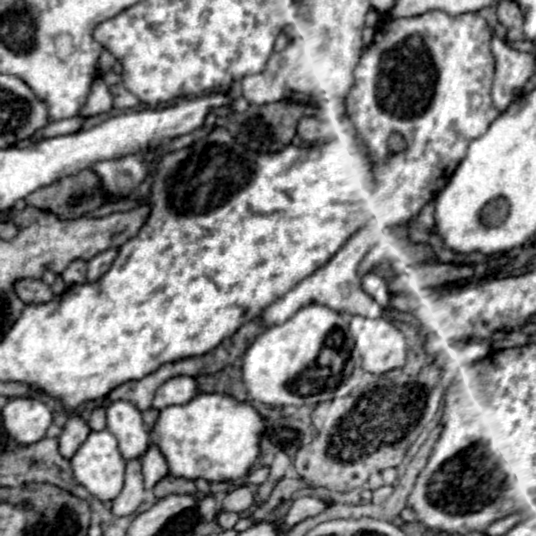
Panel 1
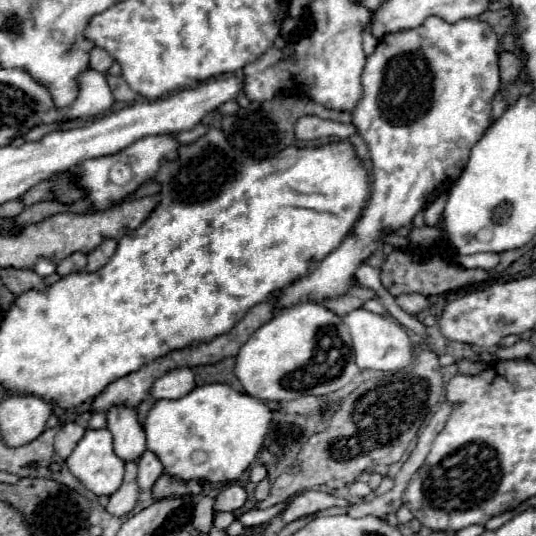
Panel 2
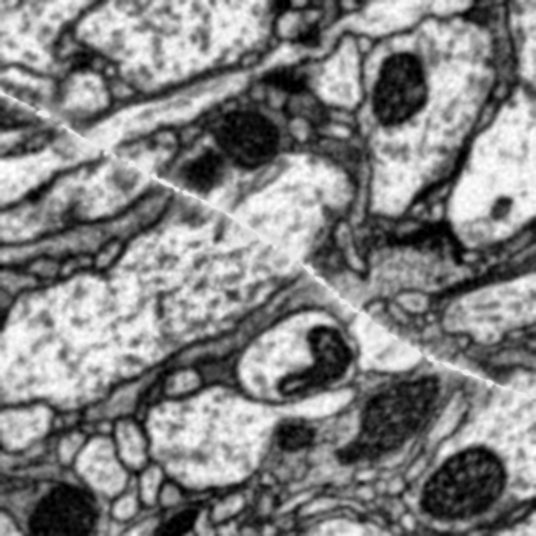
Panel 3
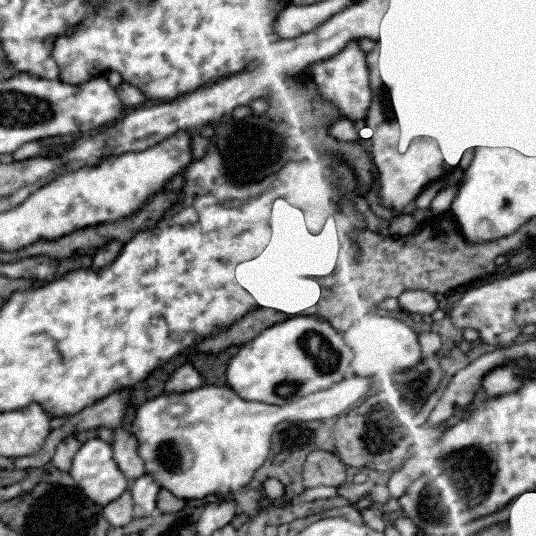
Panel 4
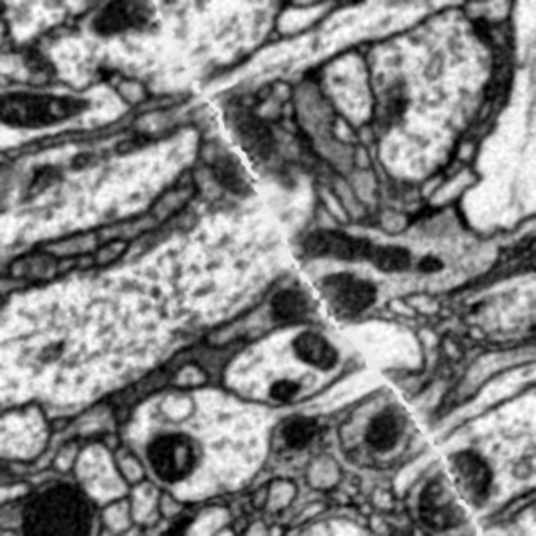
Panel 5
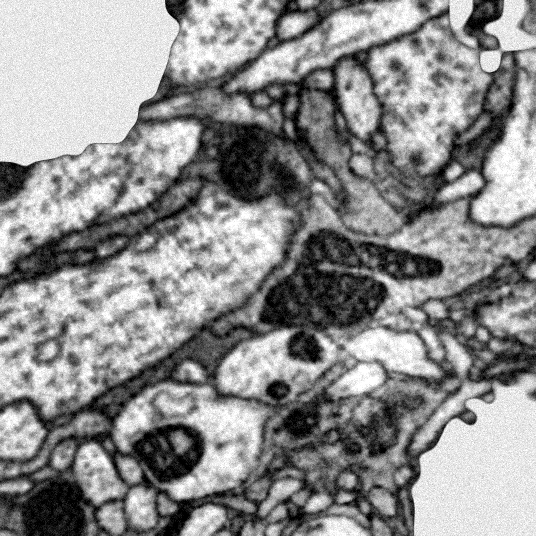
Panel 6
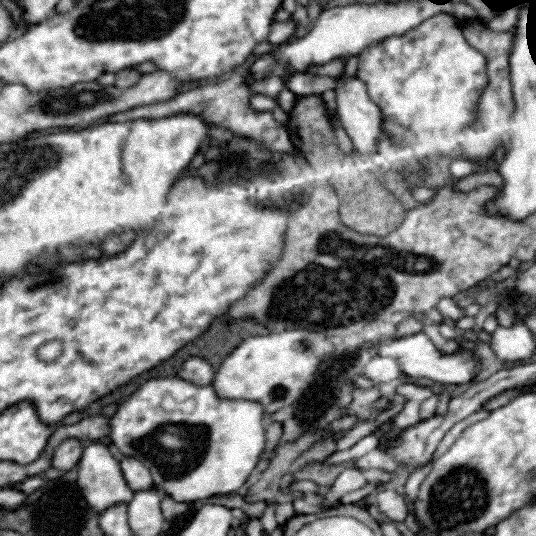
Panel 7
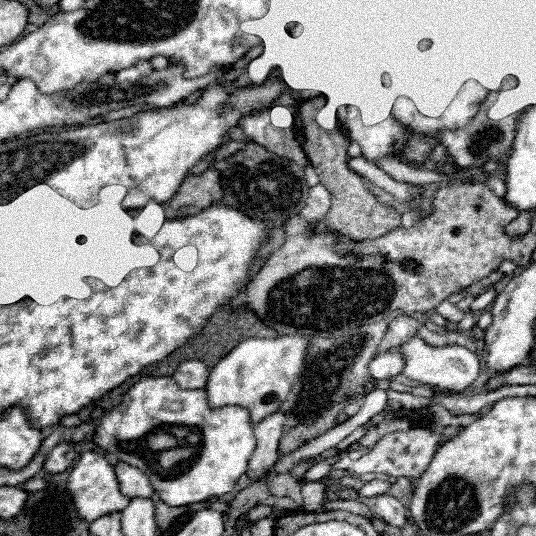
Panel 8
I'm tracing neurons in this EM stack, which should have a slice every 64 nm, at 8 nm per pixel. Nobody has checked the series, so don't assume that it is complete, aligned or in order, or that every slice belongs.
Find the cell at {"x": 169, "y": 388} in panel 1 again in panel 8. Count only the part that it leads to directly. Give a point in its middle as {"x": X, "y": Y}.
{"x": 192, "y": 374}

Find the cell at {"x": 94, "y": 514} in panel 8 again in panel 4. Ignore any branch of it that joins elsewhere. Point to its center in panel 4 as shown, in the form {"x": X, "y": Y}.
{"x": 93, "y": 469}

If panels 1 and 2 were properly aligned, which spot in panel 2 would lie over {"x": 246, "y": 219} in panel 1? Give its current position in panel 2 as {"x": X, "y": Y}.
{"x": 244, "y": 214}

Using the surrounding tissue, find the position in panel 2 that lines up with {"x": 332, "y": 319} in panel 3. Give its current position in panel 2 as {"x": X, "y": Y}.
{"x": 327, "y": 317}

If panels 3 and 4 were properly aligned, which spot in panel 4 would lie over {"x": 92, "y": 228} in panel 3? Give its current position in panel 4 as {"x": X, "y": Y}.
{"x": 89, "y": 230}

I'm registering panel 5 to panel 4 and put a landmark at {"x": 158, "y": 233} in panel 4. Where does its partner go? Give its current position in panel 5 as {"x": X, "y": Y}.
{"x": 159, "y": 233}

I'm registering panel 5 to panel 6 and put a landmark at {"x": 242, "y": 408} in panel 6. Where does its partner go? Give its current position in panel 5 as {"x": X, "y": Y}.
{"x": 244, "y": 412}

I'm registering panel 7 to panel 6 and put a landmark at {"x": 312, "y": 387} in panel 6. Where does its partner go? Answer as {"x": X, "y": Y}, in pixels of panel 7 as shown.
{"x": 317, "y": 385}

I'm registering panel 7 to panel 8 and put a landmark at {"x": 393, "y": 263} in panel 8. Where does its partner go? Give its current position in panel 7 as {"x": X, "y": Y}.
{"x": 398, "y": 261}

